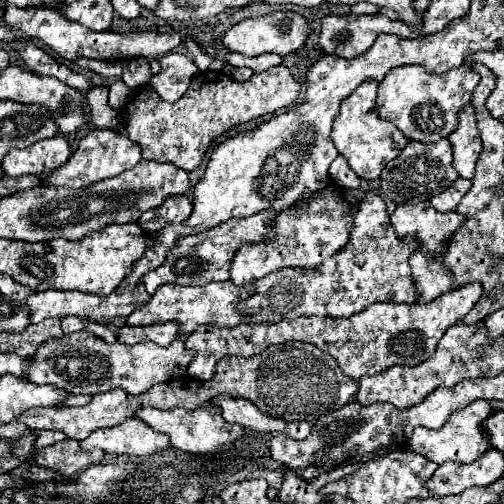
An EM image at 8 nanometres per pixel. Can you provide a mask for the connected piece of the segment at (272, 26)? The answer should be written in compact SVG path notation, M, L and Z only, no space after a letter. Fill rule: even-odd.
M272 12L260 18L246 18L240 24L232 26L224 36L222 42L230 52L240 52L244 56L258 56L264 52L274 52L280 56L286 56L294 50L298 50L300 46L304 46L304 42L310 36L310 24L302 14L296 12Z

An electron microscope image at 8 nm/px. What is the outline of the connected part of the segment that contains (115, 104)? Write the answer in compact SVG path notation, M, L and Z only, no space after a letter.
M116 80L116 82L110 86L110 96L108 96L110 106L112 106L114 110L120 110L120 108L124 106L124 102L126 102L128 94L130 94L128 86L126 86L122 80Z

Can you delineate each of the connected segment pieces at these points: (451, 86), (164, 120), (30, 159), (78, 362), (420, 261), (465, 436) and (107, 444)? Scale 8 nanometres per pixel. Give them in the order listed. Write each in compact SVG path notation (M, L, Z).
M420 66L394 68L378 86L378 114L390 120L398 130L416 142L438 142L448 138L458 128L458 112L472 102L472 92L478 86L480 76L466 66L454 68L452 72L430 76Z
M286 64L254 74L246 82L232 80L224 72L200 72L190 80L188 90L178 102L166 102L152 86L142 86L131 94L123 111L124 130L142 148L142 156L154 162L172 162L190 172L200 166L208 146L238 124L264 114L278 112L298 100L302 84Z
M62 136L40 140L24 150L10 150L2 160L4 176L24 174L50 174L70 158L70 146Z
M88 332L64 334L62 338L46 340L38 352L30 358L26 378L34 384L52 384L70 394L98 394L112 388L124 388L130 394L148 392L154 384L172 380L176 372L188 370L188 364L195 356L194 350L185 347L184 340L176 338L170 346L162 348L154 342L140 344L106 344Z
M420 202L420 204L398 204L396 210L390 216L390 222L396 230L398 238L412 236L418 240L418 248L410 256L410 268L412 268L412 278L414 278L414 288L418 292L418 302L430 302L450 290L456 288L454 278L444 266L444 256L446 248L452 240L452 236L460 230L460 226L466 222L466 216L458 212L438 212L436 208L430 206L430 202Z
M476 400L474 404L468 404L466 408L454 412L454 416L450 416L450 420L440 428L440 430L426 430L426 428L416 428L412 438L408 440L408 448L416 454L426 456L430 462L436 464L444 464L448 460L454 462L474 462L478 456L482 456L484 452L492 450L490 438L484 434L484 420L490 418L492 414L492 406L486 400Z
M130 418L124 424L118 424L112 428L96 430L80 442L82 450L102 448L104 452L114 456L120 456L120 454L150 456L156 452L164 452L170 446L172 444L166 434L154 432L146 422L138 418Z

